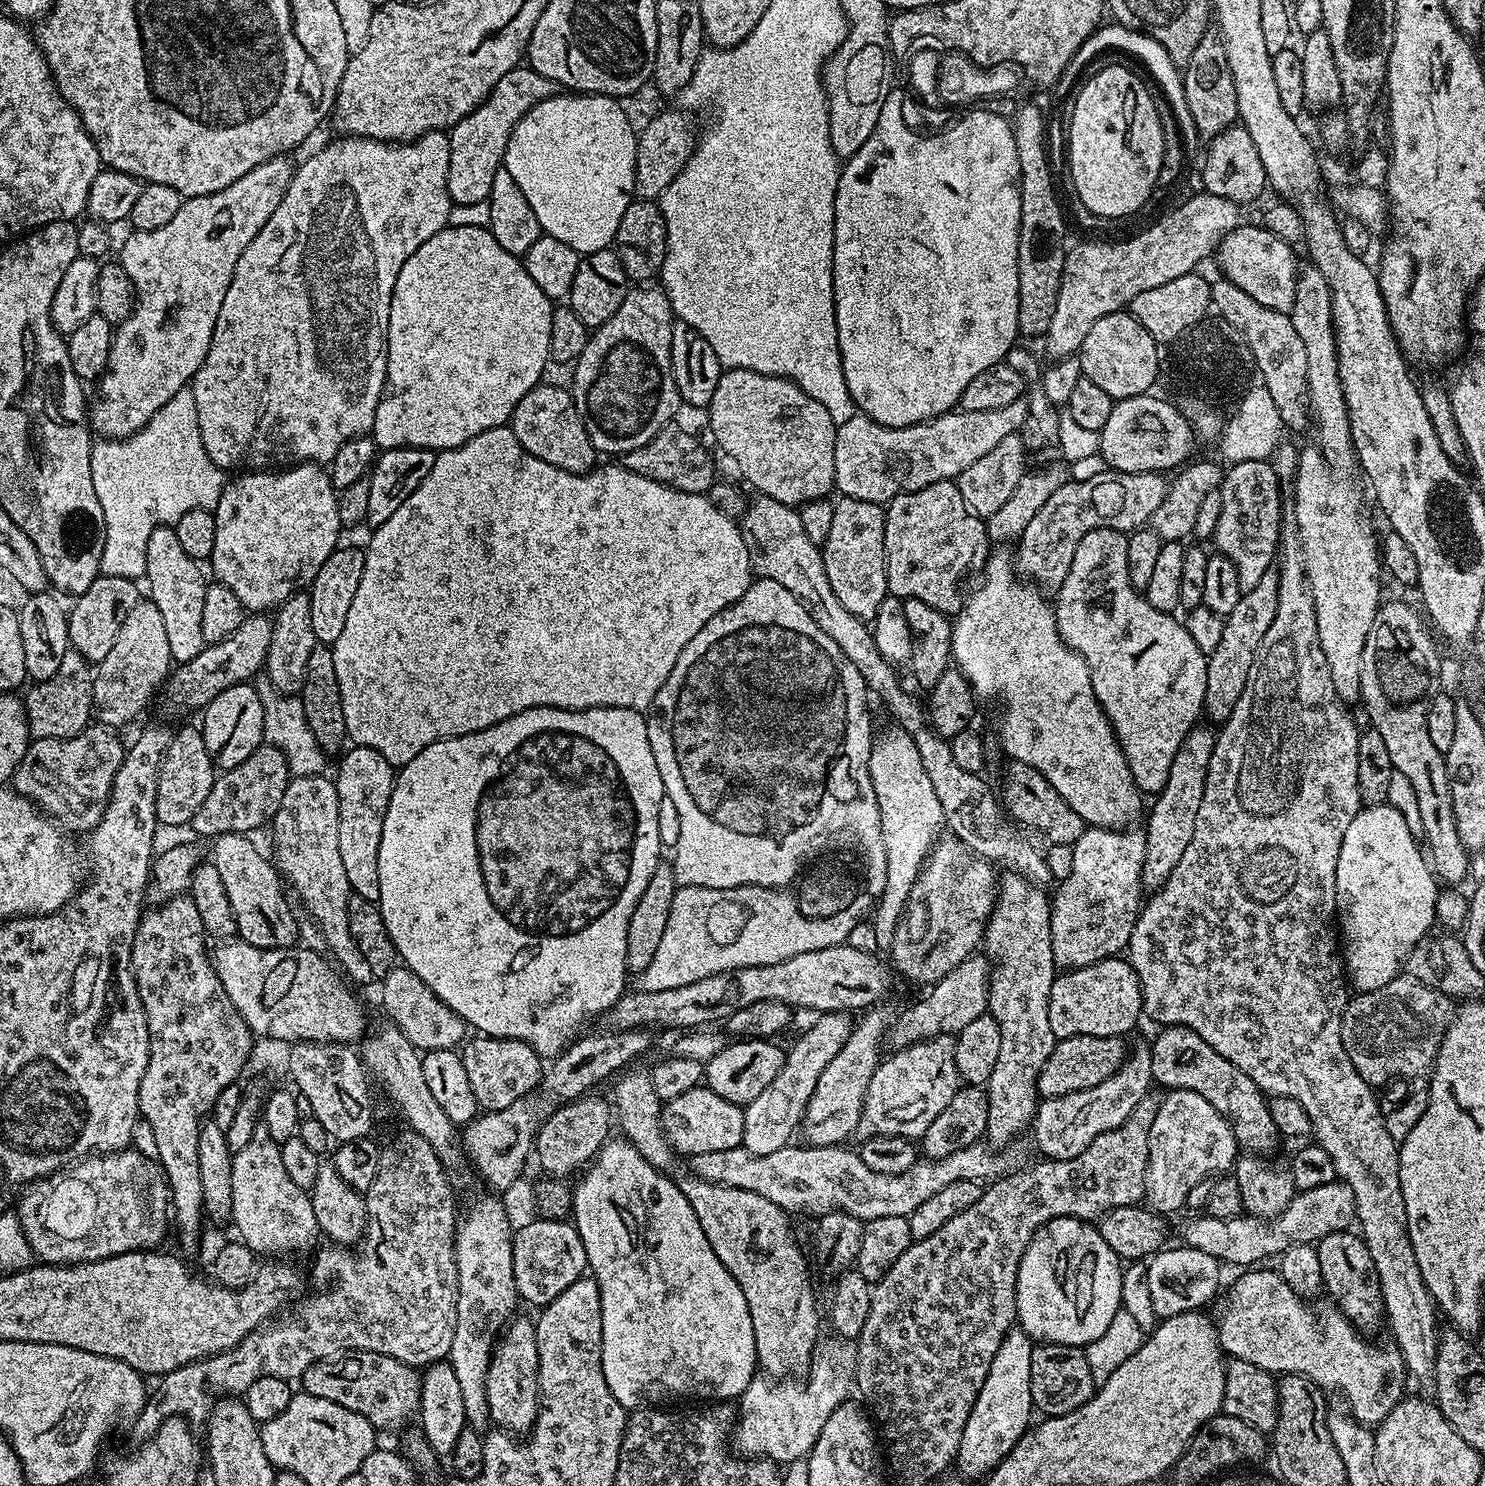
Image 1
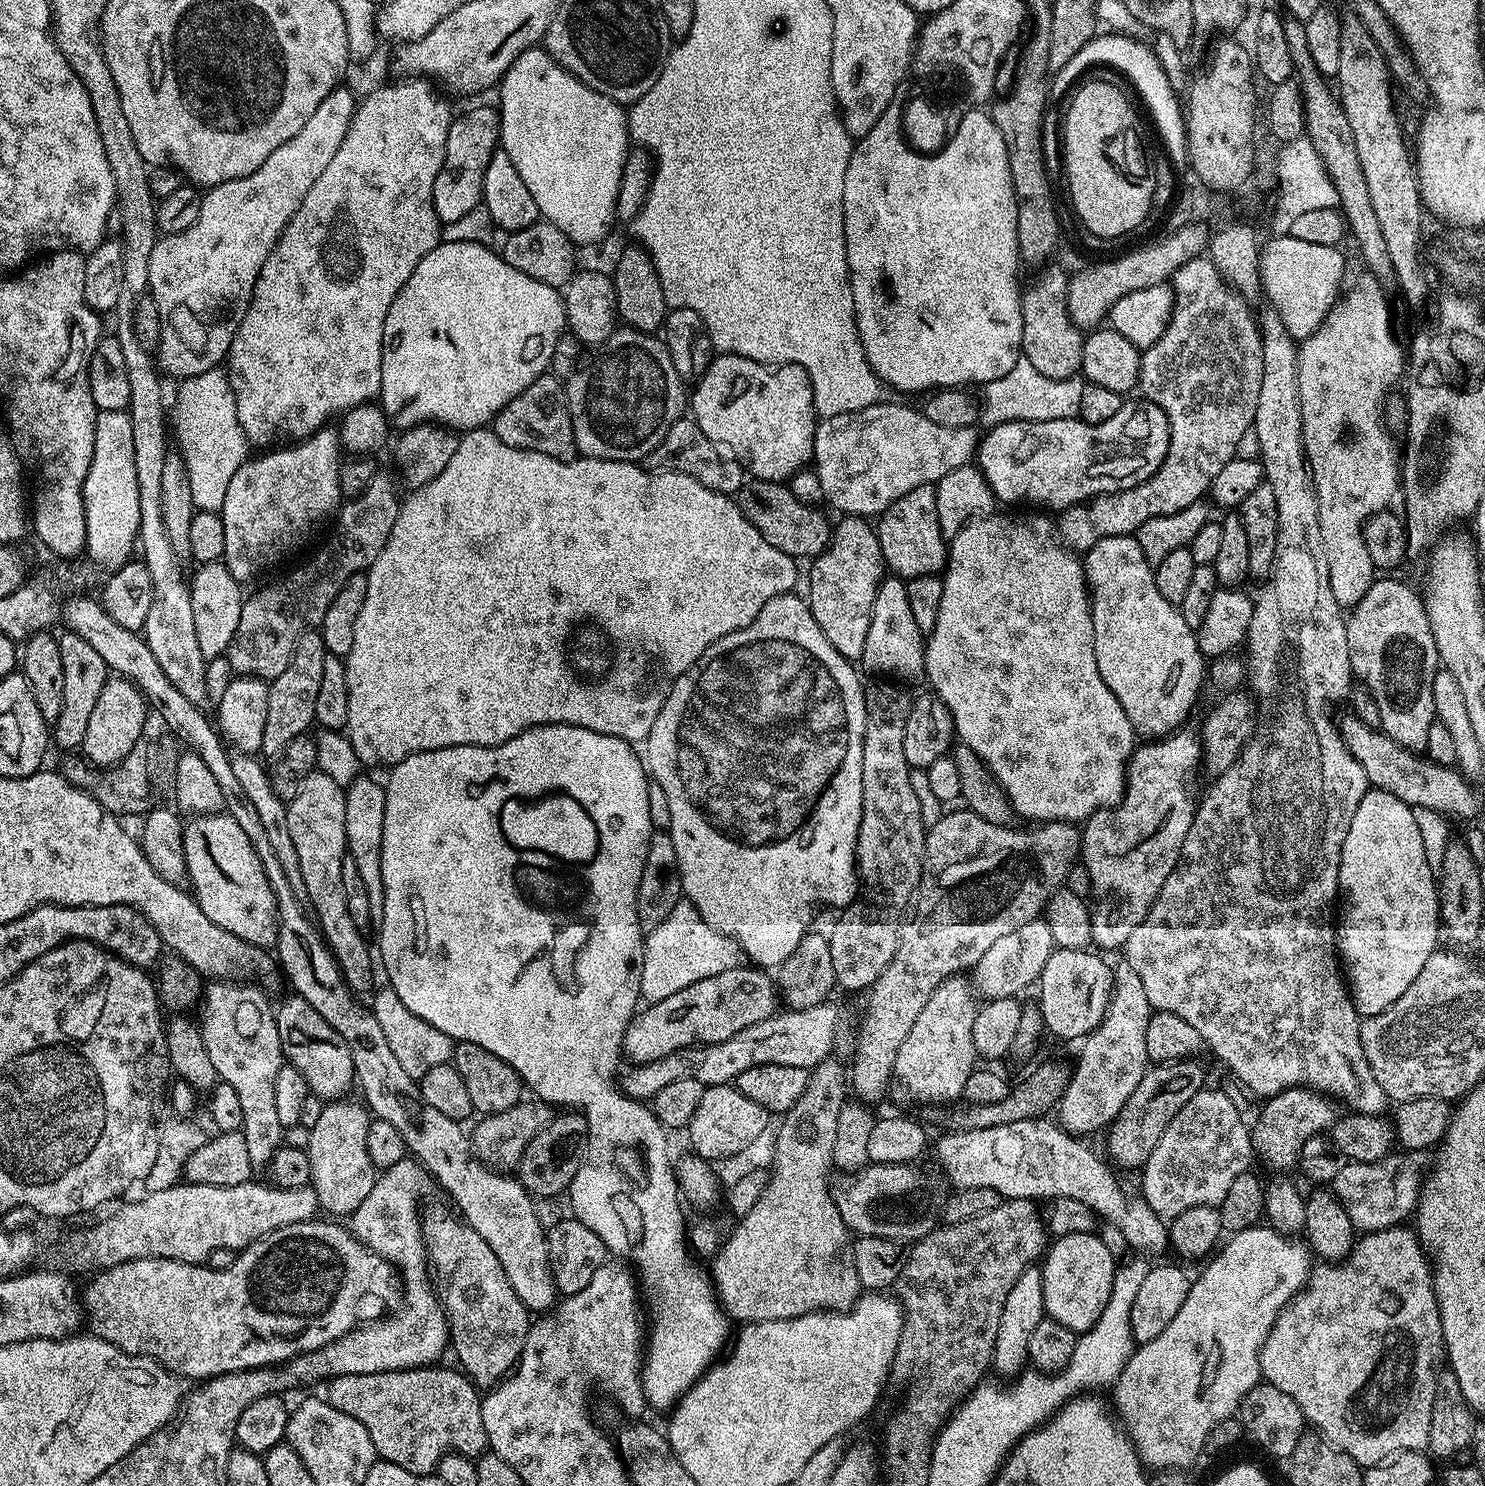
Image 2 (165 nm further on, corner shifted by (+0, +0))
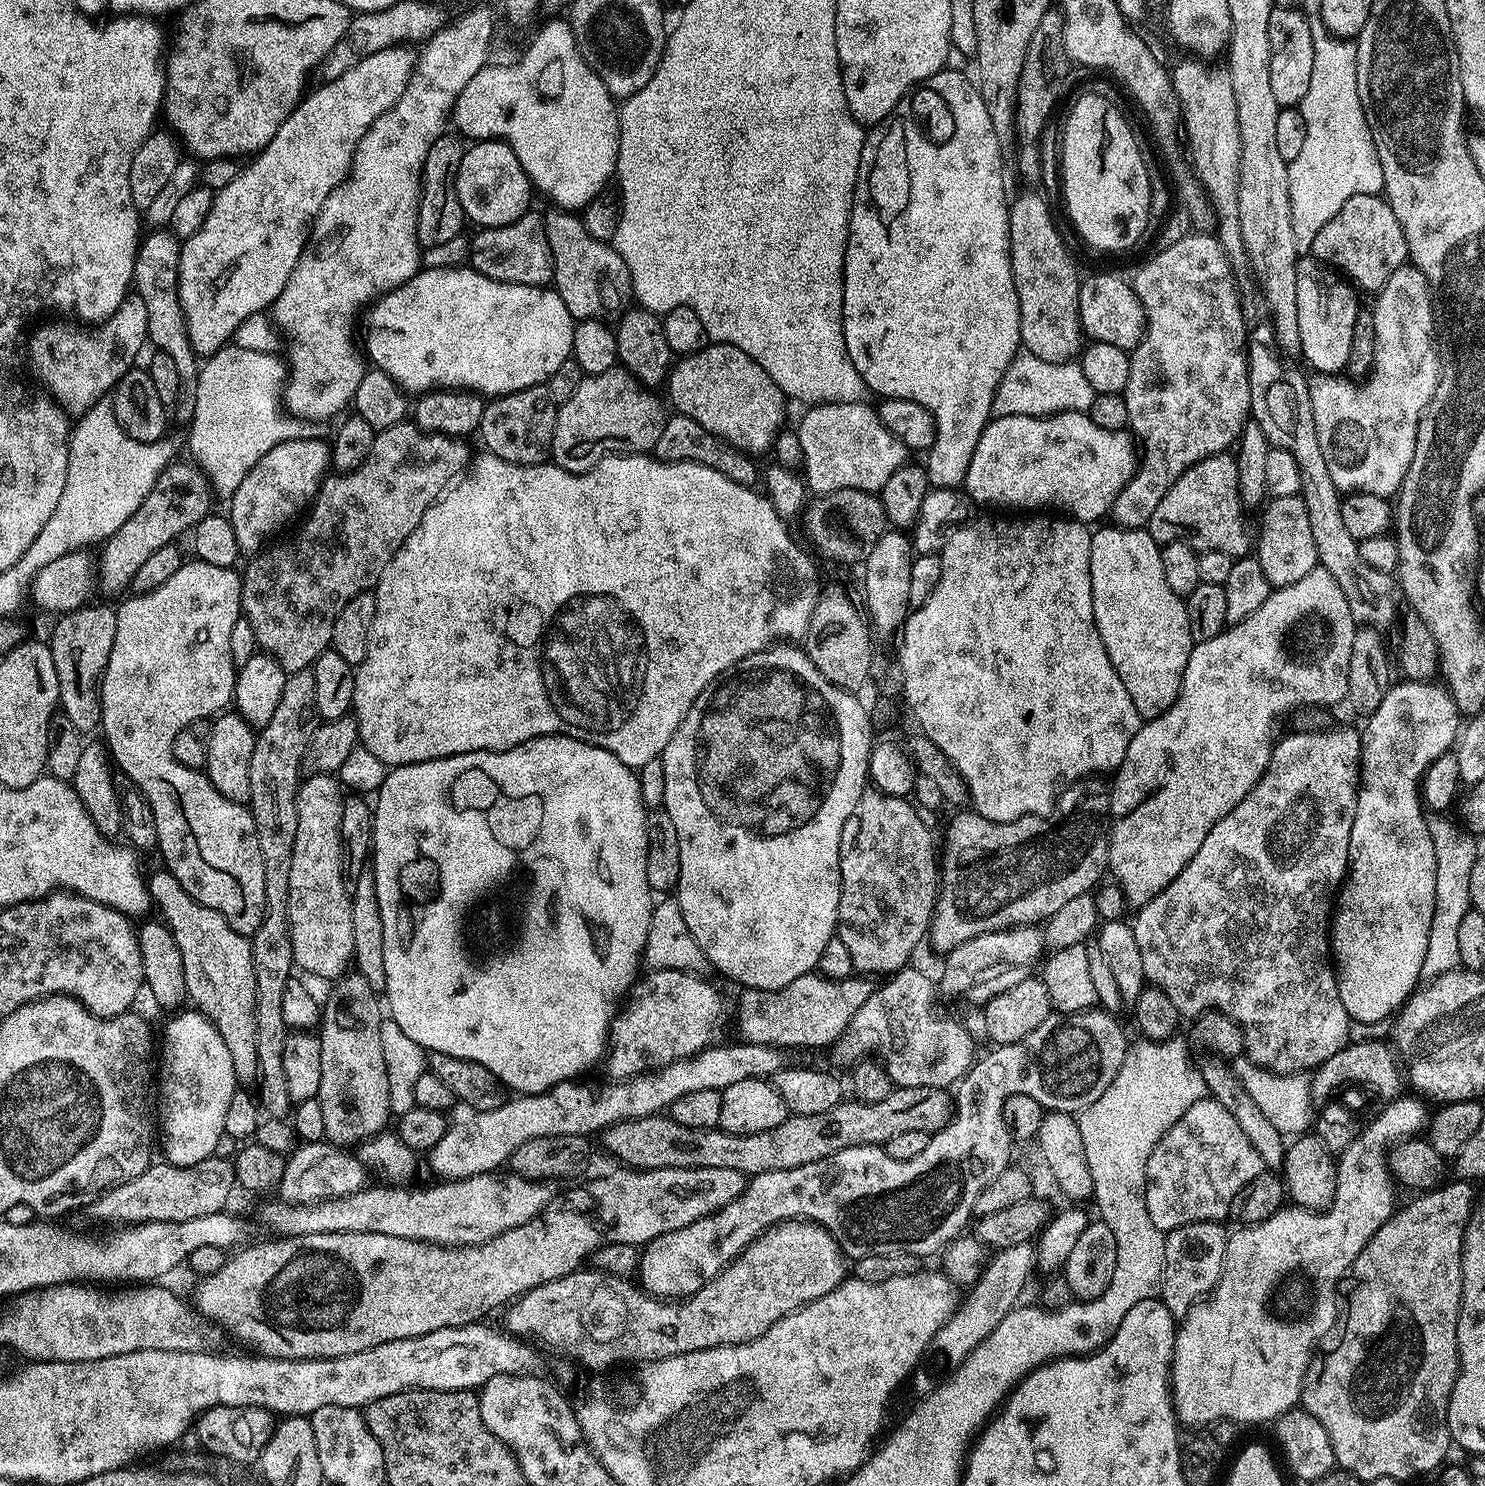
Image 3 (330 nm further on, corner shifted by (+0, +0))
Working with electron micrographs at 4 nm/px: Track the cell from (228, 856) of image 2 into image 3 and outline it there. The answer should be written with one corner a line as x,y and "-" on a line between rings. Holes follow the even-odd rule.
195,558
189,560
189,564
188,561
181,563
180,568
174,570
174,574
170,574
170,578
166,578
166,582
162,582
162,586
158,586
149,592
129,595
127,597
129,600
121,608
117,607
115,609
114,646
110,650
110,658
104,676
100,679
100,728
102,733
104,732
102,738
106,743
113,765
119,771
121,768
136,783
133,784
135,791
141,792
146,798
150,810
154,810
156,842
158,853
160,852
161,858
164,859
163,867
170,874
174,874
174,878
178,878
182,890
186,890
186,894
190,894
190,898
194,898
202,906
210,906
210,910
218,910
218,914
222,914
222,918
226,918
226,922
230,922
233,930
238,934
251,938
258,930
258,926
264,917
264,899
266,898
266,882
262,874
262,850
258,846
258,830
254,826
251,807
230,802
230,798
223,796
208,781
207,775
203,771
188,768
182,762
178,762
178,758
172,749
176,741
176,735
183,728
190,726
196,720
215,717
221,710
227,709
224,708
227,704
229,707
233,703
236,695
236,674
238,669
230,654
230,633
234,630
234,622
242,619
242,609
240,607
242,576
235,567
210,566
210,562
202,562

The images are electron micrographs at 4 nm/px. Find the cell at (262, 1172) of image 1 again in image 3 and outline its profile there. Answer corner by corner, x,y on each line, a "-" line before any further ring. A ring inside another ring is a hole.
159,870
153,876
147,877
148,892
152,895
153,903
162,915
163,923
172,929
174,942
178,942
178,951
182,953
182,966
186,969
186,990
191,1007
201,1012
206,1019
218,1030
222,1042
226,1042
226,1050
230,1050
230,1062
234,1064
234,1074
241,1085
255,1081
260,1075
258,1064
258,1042
256,1041
256,979
254,978
254,958
252,957
251,939
238,934
218,914
218,910
210,910
210,906
202,906
170,874
167,870

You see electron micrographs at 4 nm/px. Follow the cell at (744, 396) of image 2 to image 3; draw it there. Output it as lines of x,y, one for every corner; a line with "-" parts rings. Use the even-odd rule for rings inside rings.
709,343
701,352
680,356
669,371
667,399
677,413
694,418
698,426
721,436
743,452
757,454
773,447
784,424
784,391
738,346

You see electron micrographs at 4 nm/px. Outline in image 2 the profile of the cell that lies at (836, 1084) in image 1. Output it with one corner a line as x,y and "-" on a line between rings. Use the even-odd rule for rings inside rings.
956,810
945,811
940,821
927,829
924,837
924,869
914,900
914,911
901,927
898,950
890,966
873,982
867,993
868,1009
860,1026
852,1068
850,1064
850,1088
855,1099
868,1106
875,1106
893,1083
892,1071
898,1046
906,1042
906,1034
910,1034
930,994
934,994
934,990
938,990
946,978
975,968
982,954
986,954
986,950
990,950
998,938
1014,934
1018,926
1026,926
1026,922
1037,919
1045,911
1049,898
1065,887
1066,881
1073,875
1072,867
1075,864
1077,867
1080,860
1082,832
1075,823
1044,822
1039,826
1016,828
986,822
986,818
978,818
978,814
967,810
952,811

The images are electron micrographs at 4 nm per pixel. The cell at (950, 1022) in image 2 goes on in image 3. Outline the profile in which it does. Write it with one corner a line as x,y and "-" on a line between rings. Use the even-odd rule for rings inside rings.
1036,926
1007,928
970,938
970,942
962,942
962,946
943,957
944,973
940,980
938,976
939,995
949,996
952,1000
969,1000
972,1004
983,1006
1002,994
1002,990
1010,990
1010,986
1018,986
1018,982
1029,979
1033,975
1032,963
1045,944
1045,933

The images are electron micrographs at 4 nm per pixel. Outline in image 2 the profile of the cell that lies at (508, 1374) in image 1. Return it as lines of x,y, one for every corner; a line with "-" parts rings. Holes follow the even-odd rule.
440,1204
425,1207
420,1229
428,1251
430,1276
448,1316
451,1351
456,1351
459,1367
477,1389
487,1390
495,1388
520,1361
528,1337
530,1313
518,1294
514,1294
514,1286
510,1286
510,1278
506,1278
506,1270
502,1270
502,1262
498,1262
494,1250
452,1212

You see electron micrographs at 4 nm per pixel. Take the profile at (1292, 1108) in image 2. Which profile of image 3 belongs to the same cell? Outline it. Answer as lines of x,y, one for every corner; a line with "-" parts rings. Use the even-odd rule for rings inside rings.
1360,1040
1349,1042
1334,1058
1326,1058
1319,1068
1315,1069
1310,1076
1310,1089
1312,1099
1316,1102
1328,1102
1343,1084
1361,1084
1368,1092
1373,1092
1380,1099
1381,1105
1391,1104
1399,1100
1402,1095
1402,1068
1394,1055
1393,1049
1387,1043
1380,1040

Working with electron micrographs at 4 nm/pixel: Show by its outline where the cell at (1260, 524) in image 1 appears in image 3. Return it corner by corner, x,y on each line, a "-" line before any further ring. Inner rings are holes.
1272,496
1260,514
1260,533
1254,536
1254,555
1273,589
1290,586
1318,567
1314,533
1310,531
1310,514
1306,514
1301,496

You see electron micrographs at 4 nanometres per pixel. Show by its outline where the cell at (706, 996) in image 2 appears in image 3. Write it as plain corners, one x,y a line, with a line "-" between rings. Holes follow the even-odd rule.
819,974
794,978
790,986
778,990
745,988
739,993
740,1005
736,1008
739,1039
746,1044
771,1044
781,1050
827,1049
840,1039
846,1026
850,1026
854,1014
858,1012
858,1006
862,1006
862,1002
866,1002
873,991
873,981
868,978
825,980

